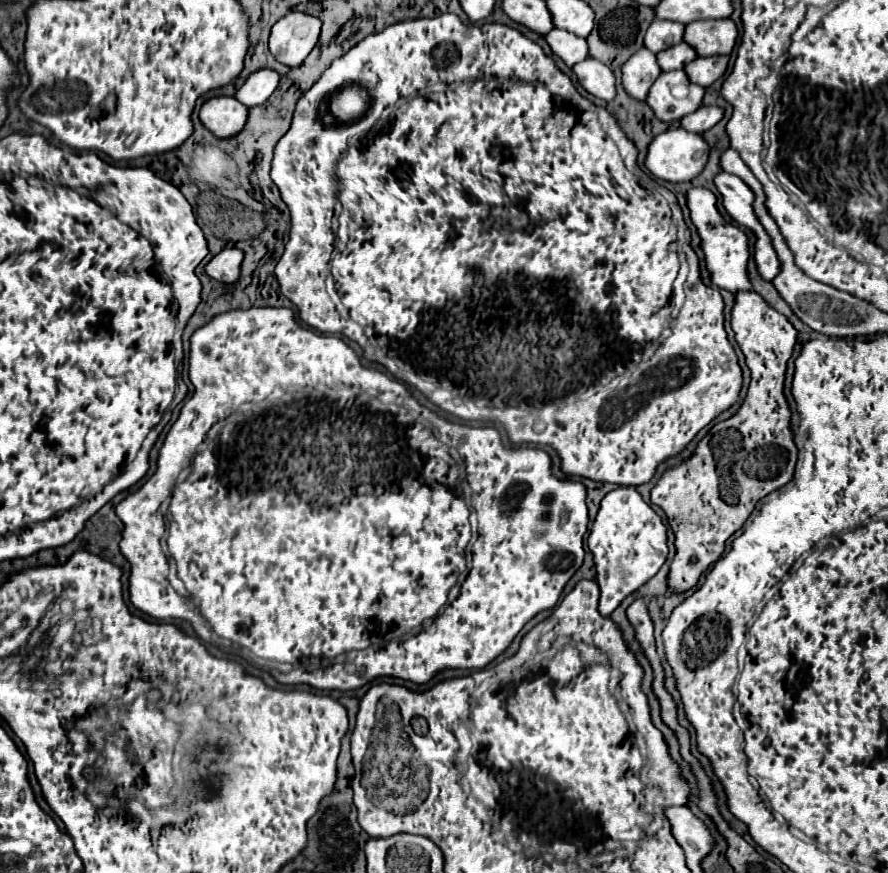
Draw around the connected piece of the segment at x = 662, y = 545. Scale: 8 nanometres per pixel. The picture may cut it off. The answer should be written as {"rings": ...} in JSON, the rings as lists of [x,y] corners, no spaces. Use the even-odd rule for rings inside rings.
{"rings":[[[617,487],[603,497],[587,543],[595,555],[595,581],[601,587],[599,613],[607,617],[629,593],[637,591],[661,569],[669,553],[667,527],[635,487]]]}

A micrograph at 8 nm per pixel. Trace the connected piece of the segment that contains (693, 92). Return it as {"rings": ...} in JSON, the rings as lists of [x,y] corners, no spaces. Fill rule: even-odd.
{"rings":[[[683,69],[663,71],[659,75],[659,79],[653,83],[649,97],[645,101],[655,111],[657,119],[673,121],[673,119],[683,119],[687,113],[693,113],[695,109],[699,109],[701,101],[703,101],[703,93],[705,93],[705,89],[701,85],[691,83]],[[673,85],[687,85],[689,95],[685,99],[675,99],[671,95]]]}

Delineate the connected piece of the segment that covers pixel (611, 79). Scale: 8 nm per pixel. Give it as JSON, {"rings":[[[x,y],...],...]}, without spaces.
{"rings":[[[585,59],[583,63],[579,63],[579,67],[573,67],[579,83],[595,97],[603,99],[603,101],[613,101],[617,95],[615,89],[615,75],[613,71],[595,61],[595,59]]]}

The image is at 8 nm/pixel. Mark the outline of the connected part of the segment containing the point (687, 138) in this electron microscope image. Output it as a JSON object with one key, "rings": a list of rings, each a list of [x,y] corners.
{"rings":[[[679,127],[663,131],[651,141],[645,165],[657,179],[681,183],[681,181],[693,181],[705,169],[707,159],[709,159],[709,145],[705,143],[705,139],[697,133],[689,133],[683,127]]]}

